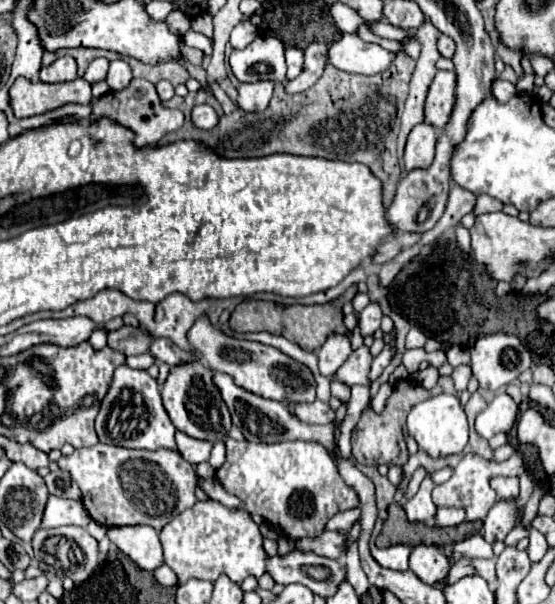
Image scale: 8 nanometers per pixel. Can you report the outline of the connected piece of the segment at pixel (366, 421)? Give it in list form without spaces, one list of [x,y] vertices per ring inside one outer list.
[[[440,378],[438,386],[432,388],[432,392],[428,392],[426,388],[422,388],[418,382],[414,380],[400,380],[396,382],[392,396],[388,398],[388,406],[382,414],[376,414],[374,410],[366,410],[360,418],[360,422],[356,424],[354,432],[352,432],[352,456],[356,458],[358,464],[370,464],[370,466],[380,466],[380,464],[406,464],[408,460],[408,448],[406,448],[406,440],[404,440],[404,424],[406,424],[406,416],[410,412],[410,408],[422,400],[428,400],[440,392],[446,392],[448,386],[448,394],[456,394],[454,384],[450,378]]]

